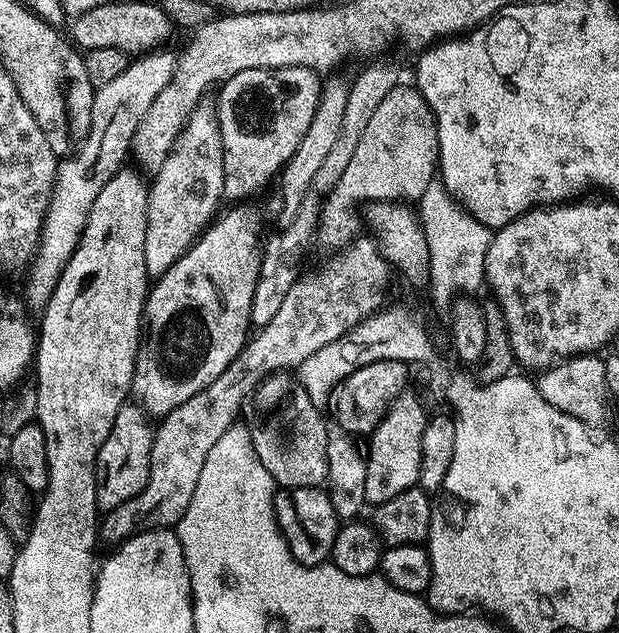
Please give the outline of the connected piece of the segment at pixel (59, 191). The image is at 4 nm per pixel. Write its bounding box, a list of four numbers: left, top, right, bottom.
[25,50,177,306]

